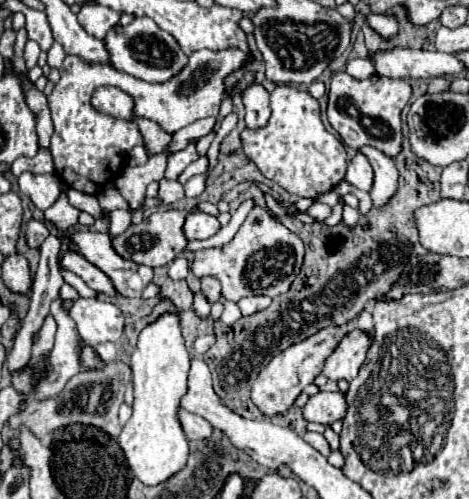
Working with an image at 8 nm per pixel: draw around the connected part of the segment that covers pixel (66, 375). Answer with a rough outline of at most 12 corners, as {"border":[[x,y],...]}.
{"border":[[61,299],[51,303],[57,321],[49,377],[35,389],[35,399],[57,397],[81,371],[81,337]]}

